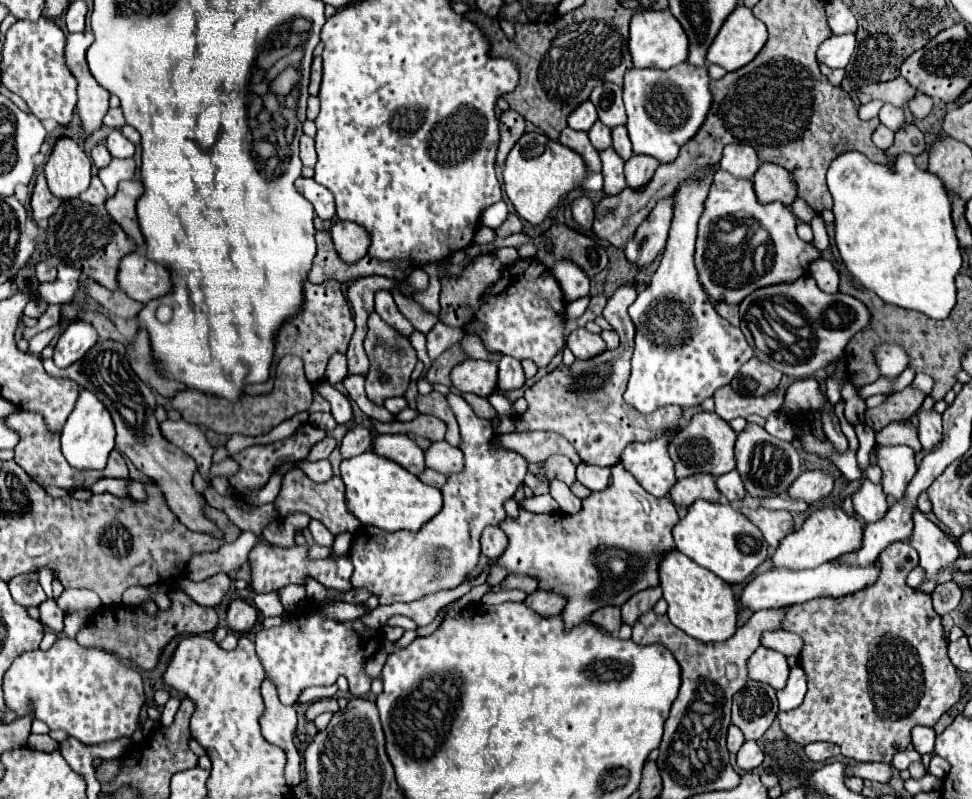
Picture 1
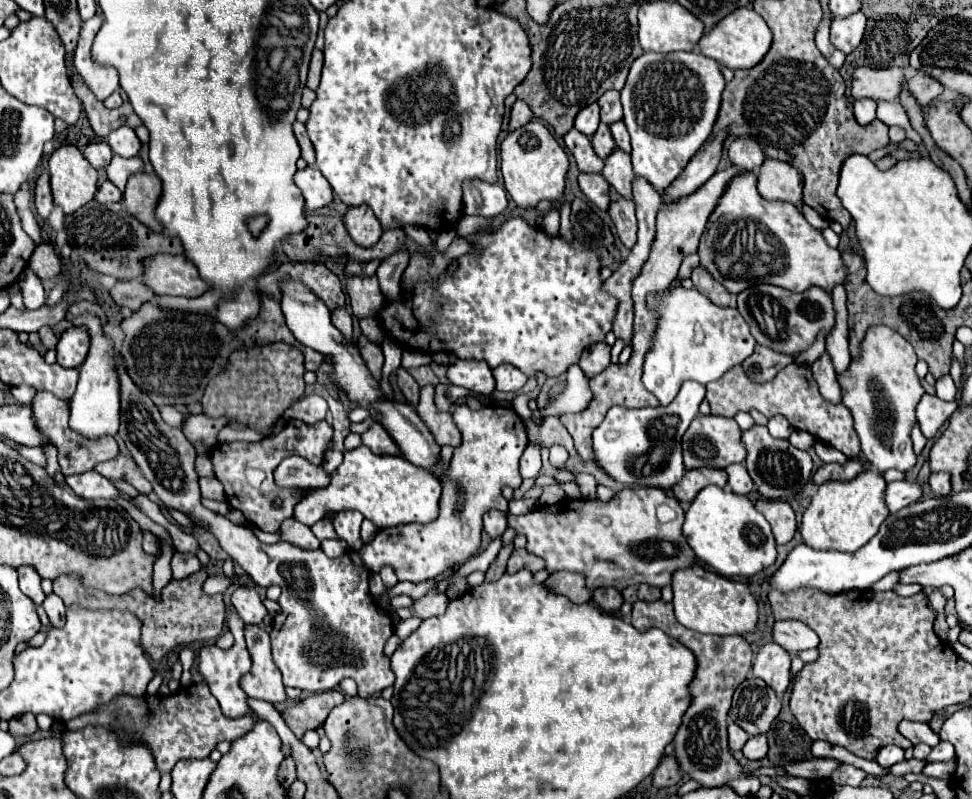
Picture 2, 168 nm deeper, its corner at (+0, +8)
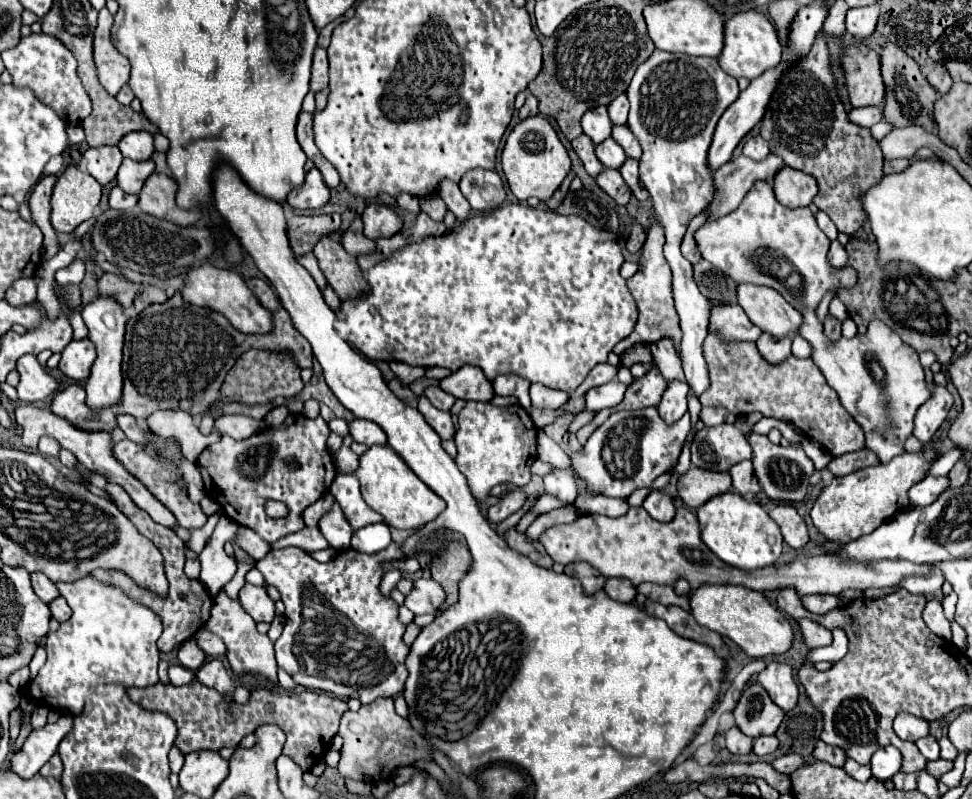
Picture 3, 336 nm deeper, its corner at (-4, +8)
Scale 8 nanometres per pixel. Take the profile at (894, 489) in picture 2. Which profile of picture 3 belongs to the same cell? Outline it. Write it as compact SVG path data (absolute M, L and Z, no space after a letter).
M929 475L929 477L925 477L925 481L921 481L909 489L909 499L913 505L931 505L933 501L937 501L937 497L945 489L949 489L949 485L951 485L949 477Z

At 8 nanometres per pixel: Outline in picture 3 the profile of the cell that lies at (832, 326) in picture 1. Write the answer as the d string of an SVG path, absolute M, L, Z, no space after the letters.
M741 283L737 285L737 303L761 331L773 337L789 337L801 325L801 313L769 287Z

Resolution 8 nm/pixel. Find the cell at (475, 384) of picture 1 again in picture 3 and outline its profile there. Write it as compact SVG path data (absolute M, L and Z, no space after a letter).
M463 365L457 373L451 373L449 377L441 379L439 387L453 395L455 399L463 401L491 401L493 399L493 387L491 381L473 365Z

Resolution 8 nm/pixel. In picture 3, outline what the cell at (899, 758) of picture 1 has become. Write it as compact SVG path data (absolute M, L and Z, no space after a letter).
M881 747L871 757L871 771L877 779L887 781L901 769L901 753L897 747Z

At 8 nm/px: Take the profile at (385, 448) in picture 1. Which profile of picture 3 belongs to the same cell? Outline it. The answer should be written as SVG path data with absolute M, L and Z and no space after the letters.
M353 419L347 423L349 425L349 433L353 437L353 441L357 443L365 443L365 445L385 445L387 443L387 437L385 437L385 431L381 431L381 427L373 421L367 421L367 419Z

